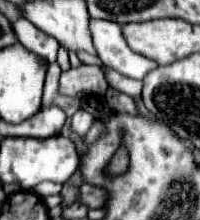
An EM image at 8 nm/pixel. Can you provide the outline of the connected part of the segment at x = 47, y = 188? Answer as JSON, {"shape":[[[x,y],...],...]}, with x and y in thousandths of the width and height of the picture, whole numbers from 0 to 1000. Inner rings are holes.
{"shape":[[[230,823],[195,832],[190,841],[145,859],[145,868],[170,873],[205,895],[225,895],[225,891],[295,882],[310,864],[310,850],[315,845],[305,836],[260,836]]]}

